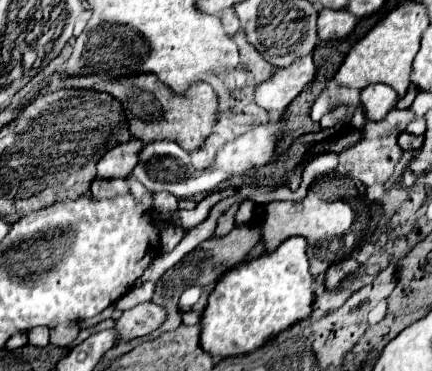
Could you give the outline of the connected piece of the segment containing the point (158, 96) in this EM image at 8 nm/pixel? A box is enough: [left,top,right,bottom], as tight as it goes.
[35,69,219,153]

